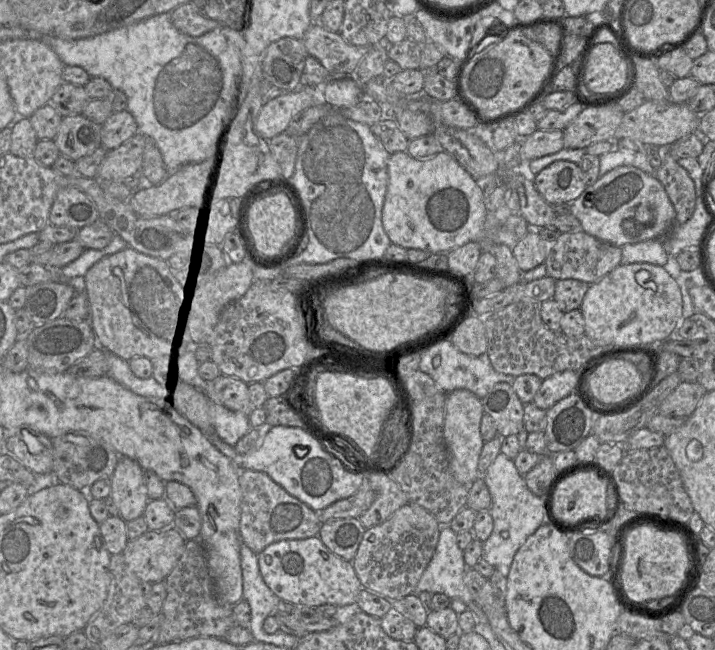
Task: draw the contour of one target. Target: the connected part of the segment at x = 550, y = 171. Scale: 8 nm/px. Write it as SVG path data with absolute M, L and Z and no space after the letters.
M558 160L535 175L534 184L542 197L551 205L572 202L587 188L578 164Z

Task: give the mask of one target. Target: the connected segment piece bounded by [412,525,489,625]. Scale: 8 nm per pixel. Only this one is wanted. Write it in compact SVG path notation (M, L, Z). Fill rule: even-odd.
M449 525L442 526L433 556L422 573L422 576L412 594L419 595L422 591L427 591L431 593L445 594L450 599L459 598L475 615L475 625L487 624L489 623L487 615L473 600L467 586L465 585L465 573L468 567L463 559L463 550L458 546L456 534L457 533L455 533Z

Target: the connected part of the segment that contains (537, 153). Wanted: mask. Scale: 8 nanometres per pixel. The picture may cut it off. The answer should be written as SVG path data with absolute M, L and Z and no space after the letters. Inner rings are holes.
M537 130L522 139L521 160L531 161L564 149L563 130Z

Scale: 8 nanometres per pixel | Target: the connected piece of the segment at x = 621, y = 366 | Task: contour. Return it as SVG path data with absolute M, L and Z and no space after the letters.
M624 358L600 364L581 381L585 398L595 405L618 403L635 394L640 387L639 367Z

